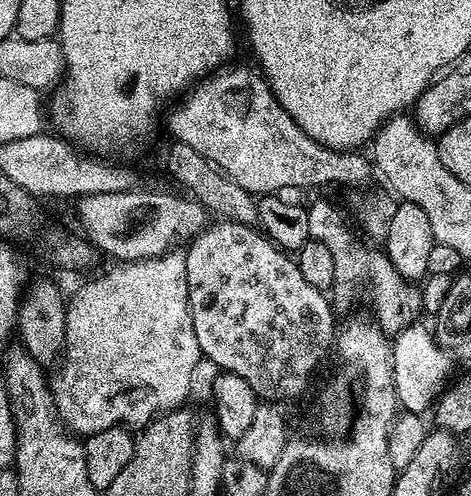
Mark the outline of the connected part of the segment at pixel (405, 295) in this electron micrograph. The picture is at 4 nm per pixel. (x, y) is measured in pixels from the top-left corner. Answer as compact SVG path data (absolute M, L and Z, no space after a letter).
M319 199L309 205L306 210L309 215L308 228L311 240L324 244L333 255L334 283L331 288L331 302L335 311L342 313L343 310L349 308L355 299L355 292L362 285L367 285L367 301L371 304L372 313L370 313L370 316L385 334L396 335L410 325L416 324L420 320L419 313L424 312L423 295L420 286L406 281L397 271L397 267L393 267L393 263L382 248L366 249L365 246L361 245L343 221L340 211L333 204Z

